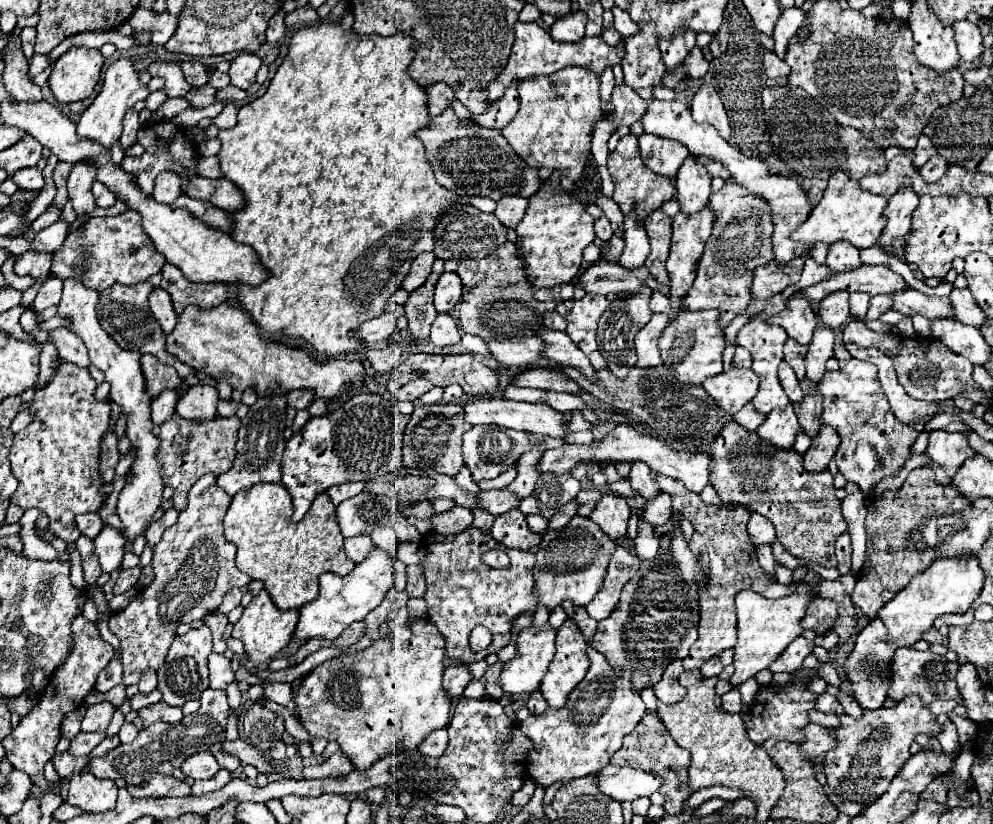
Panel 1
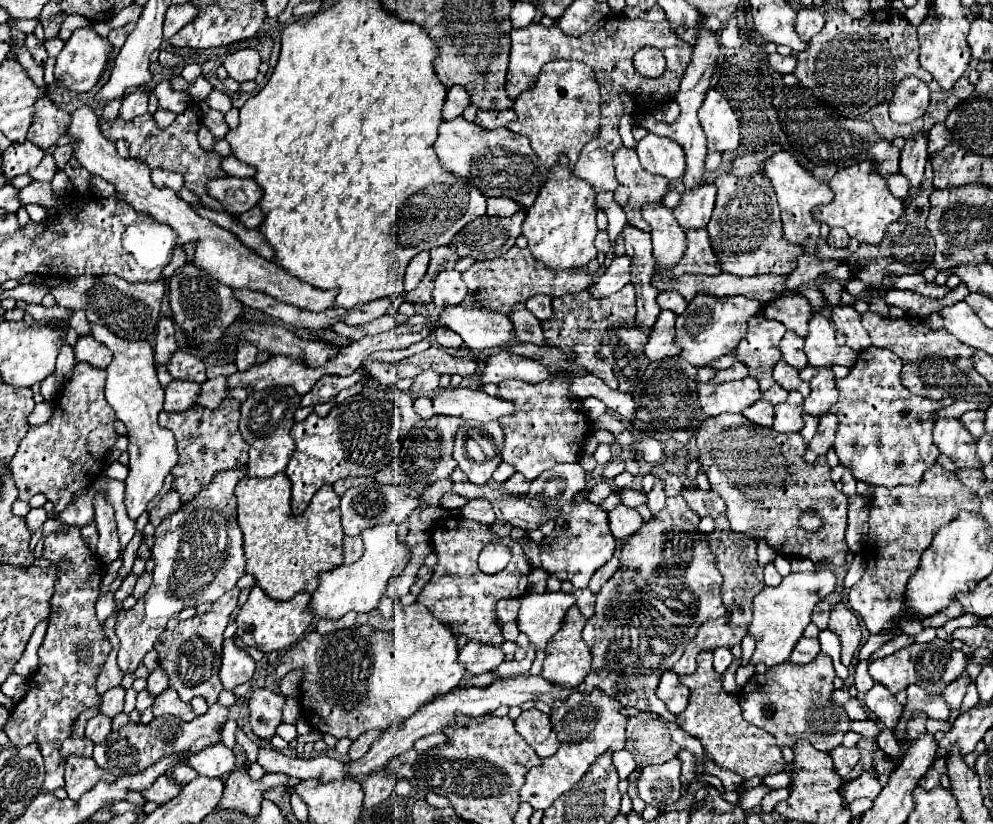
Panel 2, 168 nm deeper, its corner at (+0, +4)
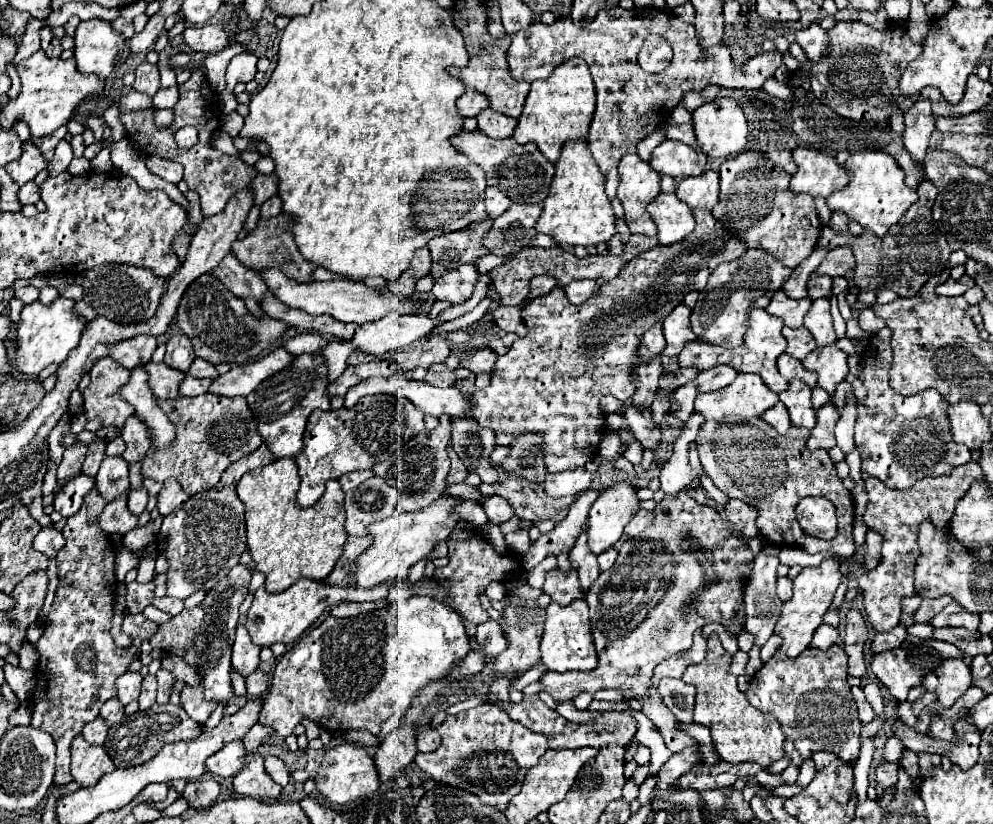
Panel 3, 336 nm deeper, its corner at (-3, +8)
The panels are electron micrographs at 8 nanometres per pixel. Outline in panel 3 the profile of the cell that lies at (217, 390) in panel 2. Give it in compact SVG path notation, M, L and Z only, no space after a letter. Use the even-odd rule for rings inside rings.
M187 375L179 385L179 393L185 397L197 397L197 395L207 393L209 385L211 385L211 379L195 379L195 377Z

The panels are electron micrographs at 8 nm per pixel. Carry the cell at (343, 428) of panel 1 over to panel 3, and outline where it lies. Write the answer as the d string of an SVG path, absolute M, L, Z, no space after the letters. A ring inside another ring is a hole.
M391 395L363 397L363 401L353 409L341 407L331 411L313 411L303 435L303 449L295 457L301 477L297 491L299 507L315 505L325 491L327 479L339 479L357 469L371 469L423 429L423 411L409 401Z

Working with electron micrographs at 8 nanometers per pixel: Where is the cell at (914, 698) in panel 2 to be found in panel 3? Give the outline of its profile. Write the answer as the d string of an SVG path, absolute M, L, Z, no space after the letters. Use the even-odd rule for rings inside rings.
M945 659L939 669L923 679L923 687L935 691L943 707L951 707L955 699L963 697L971 683L971 659Z

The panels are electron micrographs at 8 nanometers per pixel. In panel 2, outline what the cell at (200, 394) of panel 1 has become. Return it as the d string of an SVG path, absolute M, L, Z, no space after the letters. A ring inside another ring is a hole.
M172 381L166 387L166 411L186 411L192 405L198 403L200 397L200 385L192 381Z

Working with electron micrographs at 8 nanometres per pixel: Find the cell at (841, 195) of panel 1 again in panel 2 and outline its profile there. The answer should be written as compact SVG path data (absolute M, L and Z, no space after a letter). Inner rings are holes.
M862 161L846 169L840 169L832 177L830 189L834 191L834 199L828 205L814 209L816 221L826 223L828 227L842 227L850 237L858 239L860 243L878 245L886 233L886 227L898 221L904 213L904 203L888 191L884 177L872 171L870 161Z

